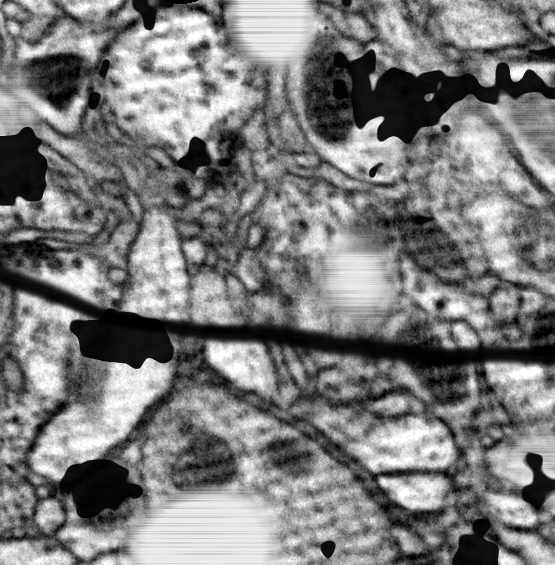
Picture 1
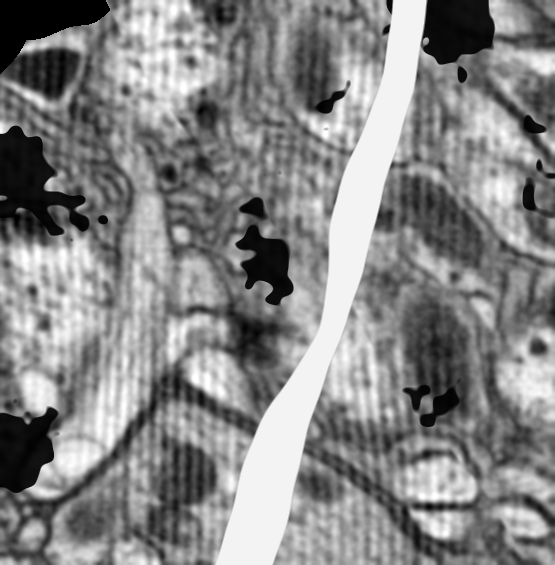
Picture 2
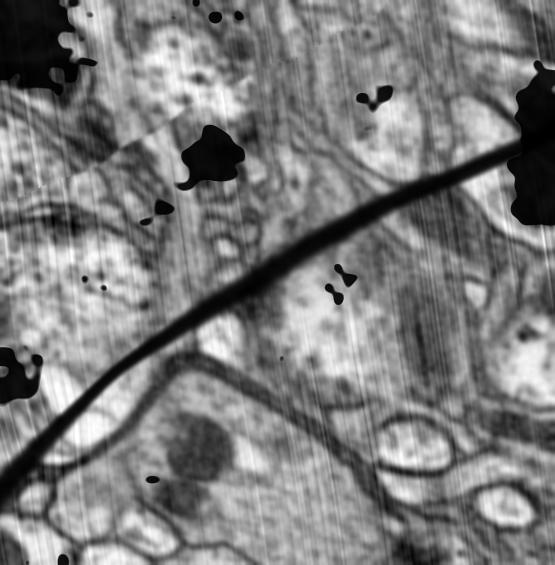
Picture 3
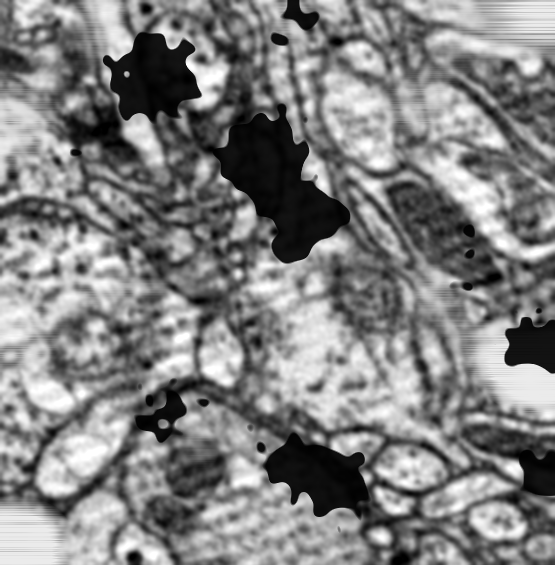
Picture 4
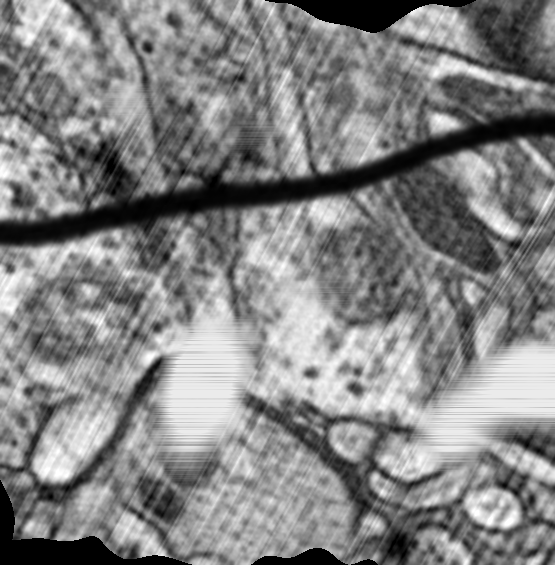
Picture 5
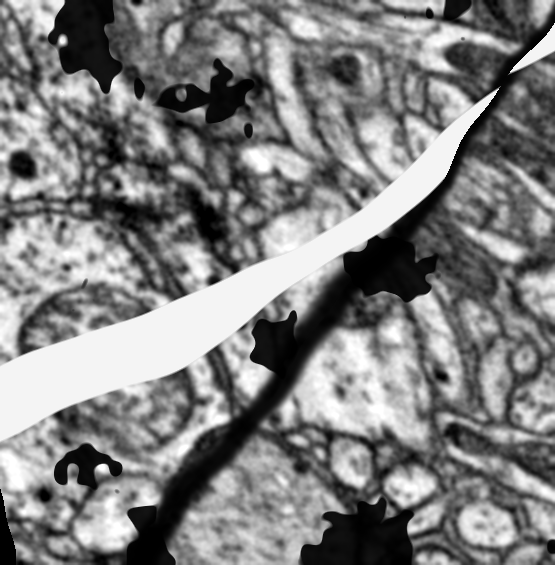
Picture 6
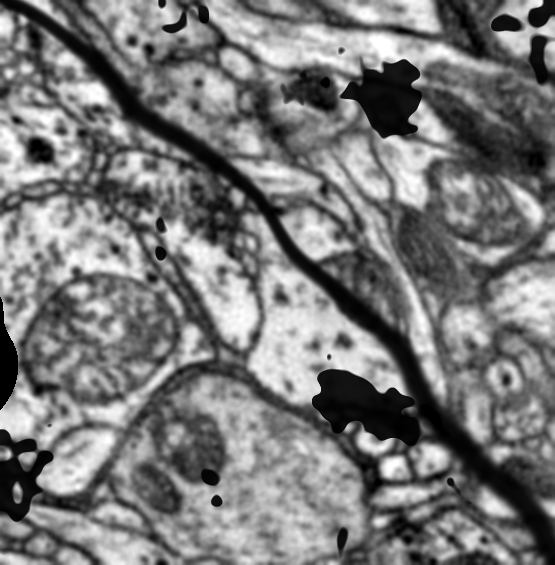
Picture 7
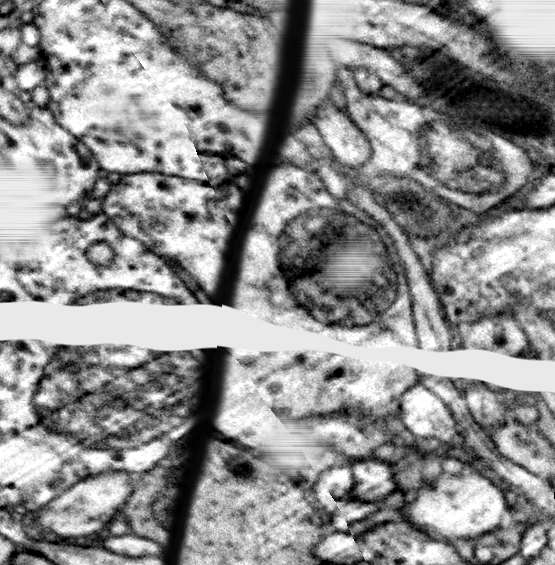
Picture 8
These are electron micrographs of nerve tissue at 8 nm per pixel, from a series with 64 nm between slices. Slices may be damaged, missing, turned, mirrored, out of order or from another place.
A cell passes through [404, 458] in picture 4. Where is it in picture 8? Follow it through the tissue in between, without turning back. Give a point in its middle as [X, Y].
[373, 482]

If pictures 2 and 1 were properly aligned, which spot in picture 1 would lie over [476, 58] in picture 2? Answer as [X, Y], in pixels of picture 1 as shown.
[458, 70]

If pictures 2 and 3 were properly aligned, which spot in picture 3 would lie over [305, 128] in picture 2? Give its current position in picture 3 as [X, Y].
[352, 157]

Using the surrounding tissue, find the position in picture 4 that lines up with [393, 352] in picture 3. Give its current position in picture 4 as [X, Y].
[395, 378]

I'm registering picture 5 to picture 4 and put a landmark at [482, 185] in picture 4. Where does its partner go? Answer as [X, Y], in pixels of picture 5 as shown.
[478, 161]

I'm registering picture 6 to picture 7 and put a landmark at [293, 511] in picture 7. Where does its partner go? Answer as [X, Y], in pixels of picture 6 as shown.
[283, 548]

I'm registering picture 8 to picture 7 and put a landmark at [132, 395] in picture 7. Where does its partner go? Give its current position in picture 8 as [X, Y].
[156, 440]

